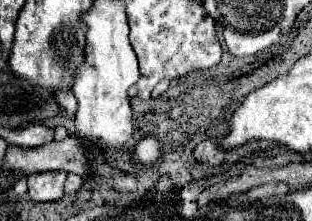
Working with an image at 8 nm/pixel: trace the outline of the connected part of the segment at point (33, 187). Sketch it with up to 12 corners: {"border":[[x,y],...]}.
{"border":[[66,172],[28,176],[34,202],[52,202],[64,194]]}

